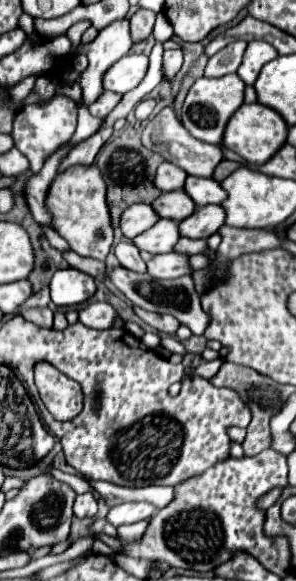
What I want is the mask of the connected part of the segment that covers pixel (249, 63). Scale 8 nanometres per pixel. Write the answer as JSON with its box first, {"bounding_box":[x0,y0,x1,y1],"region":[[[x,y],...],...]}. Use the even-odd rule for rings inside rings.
{"bounding_box":[238,42,278,84],"region":[[[250,42],[246,52],[244,52],[244,60],[238,68],[238,76],[244,80],[244,84],[254,84],[262,66],[268,64],[270,60],[274,60],[278,56],[276,48],[270,46],[268,42]]]}

